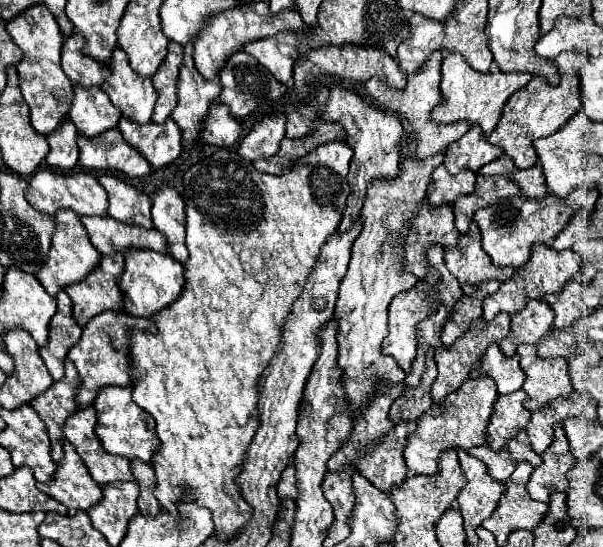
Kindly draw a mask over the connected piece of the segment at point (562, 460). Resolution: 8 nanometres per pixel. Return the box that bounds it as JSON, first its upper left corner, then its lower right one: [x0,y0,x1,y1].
[526,424,576,502]

